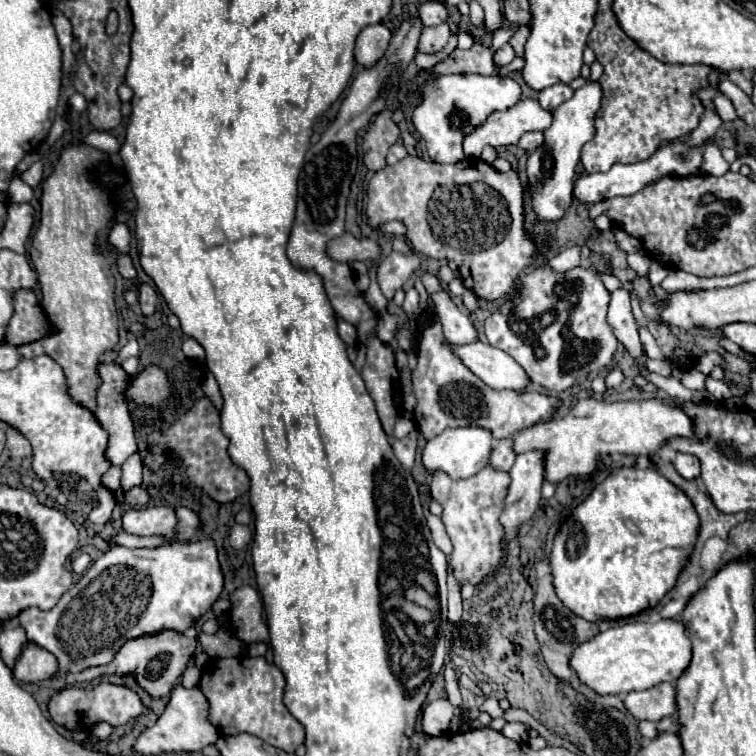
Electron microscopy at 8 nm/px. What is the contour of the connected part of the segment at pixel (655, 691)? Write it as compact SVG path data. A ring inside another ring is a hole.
M663 682L649 690L629 692L625 696L625 706L637 720L659 722L665 716L673 716L677 712L675 684Z

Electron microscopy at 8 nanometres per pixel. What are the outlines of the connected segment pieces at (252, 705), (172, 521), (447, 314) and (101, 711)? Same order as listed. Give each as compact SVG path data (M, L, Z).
M243 656L217 660L203 668L199 688L209 700L209 720L223 736L247 732L289 754L303 744L305 730L283 704L283 672L275 664L267 664L265 658Z
M145 506L131 508L123 514L123 530L137 536L161 536L165 540L175 538L177 516L171 506Z
M417 272L417 276L423 280L429 296L435 302L437 314L439 314L441 324L443 324L445 338L451 344L471 344L471 342L477 342L479 338L477 338L475 326L471 324L469 316L465 312L461 312L453 304L453 300L449 298L449 294L441 290L441 286L439 286L441 282L433 274L421 274L421 272Z
M101 682L95 688L65 688L61 692L55 692L49 700L49 712L55 724L69 728L69 732L75 732L73 728L89 730L97 722L109 722L111 726L123 726L135 720L137 716L147 714L147 708L143 706L141 698L133 690L125 686Z

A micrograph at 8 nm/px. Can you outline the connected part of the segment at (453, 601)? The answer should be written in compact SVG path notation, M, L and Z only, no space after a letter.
M449 570L449 580L447 580L447 586L449 586L449 614L447 614L447 620L449 624L455 628L461 620L461 592L459 592L459 584L455 582L451 570Z

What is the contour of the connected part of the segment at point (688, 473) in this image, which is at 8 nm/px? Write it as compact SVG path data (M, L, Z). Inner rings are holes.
M677 454L673 464L675 464L675 470L687 480L699 476L699 460L691 454Z

